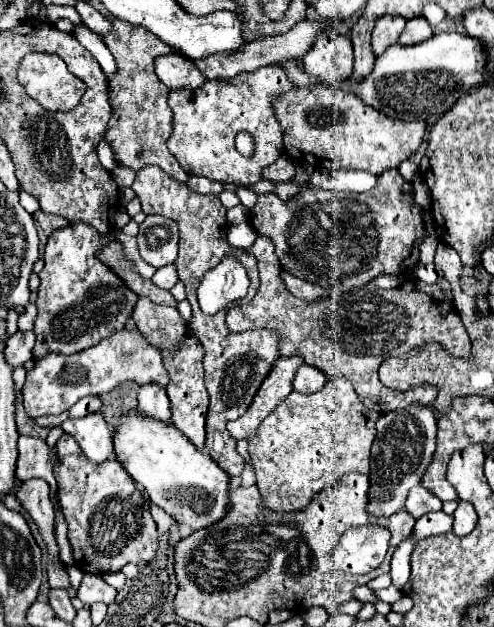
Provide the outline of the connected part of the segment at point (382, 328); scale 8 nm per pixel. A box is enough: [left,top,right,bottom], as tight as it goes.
[227,236,471,414]

